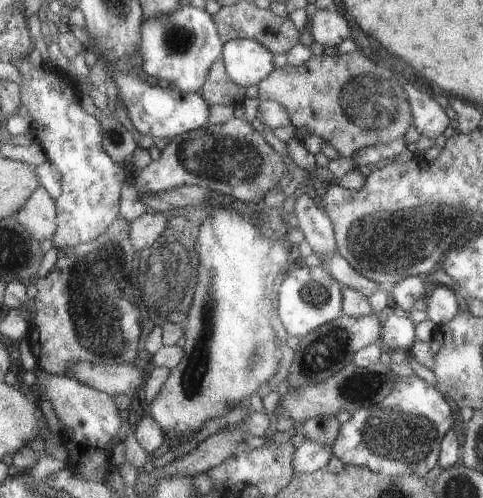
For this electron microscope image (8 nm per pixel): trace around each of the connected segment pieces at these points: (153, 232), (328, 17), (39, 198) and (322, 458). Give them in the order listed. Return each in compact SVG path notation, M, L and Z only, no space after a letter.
M159 211L143 212L128 223L127 238L133 250L147 248L163 232L169 220Z
M332 7L315 9L309 20L311 36L321 46L337 46L345 38L350 38L349 26L345 18Z
M37 186L24 206L14 213L13 219L23 226L31 240L40 243L51 239L56 228L54 198L49 197L43 187Z
M304 440L293 450L291 470L293 474L310 473L315 470L323 469L325 462L331 457L328 446L321 446L312 440Z

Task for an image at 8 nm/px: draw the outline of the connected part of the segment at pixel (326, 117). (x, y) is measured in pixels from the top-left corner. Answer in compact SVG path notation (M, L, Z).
M357 49L355 52L339 53L339 56L311 55L301 66L286 63L274 67L263 80L257 84L257 100L272 100L285 108L291 124L295 128L305 128L309 135L319 136L331 145L339 157L350 158L353 152L373 144L385 144L403 138L411 125L410 104L401 88L401 79L383 64L375 64L363 56Z

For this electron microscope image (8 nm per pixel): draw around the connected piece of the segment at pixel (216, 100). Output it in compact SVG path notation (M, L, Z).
M217 58L209 66L209 72L207 72L207 76L205 76L198 93L208 105L239 105L239 102L244 98L244 87L231 82L227 78L223 62L221 62L220 58Z

